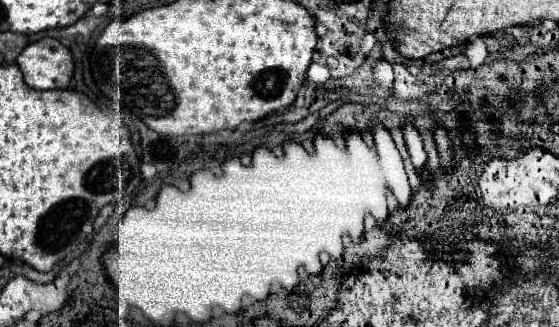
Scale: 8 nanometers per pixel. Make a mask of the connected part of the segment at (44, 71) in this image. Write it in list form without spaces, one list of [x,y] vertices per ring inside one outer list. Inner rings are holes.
[[[46,37],[30,43],[16,59],[24,81],[34,89],[66,89],[74,75],[72,51],[60,41]]]

